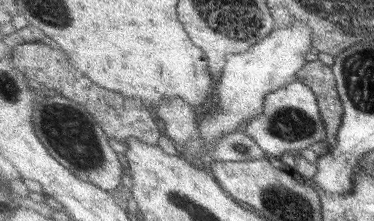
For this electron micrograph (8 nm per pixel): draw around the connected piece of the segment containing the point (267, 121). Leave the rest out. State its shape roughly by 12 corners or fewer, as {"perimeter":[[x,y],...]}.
{"perimeter":[[299,79],[267,95],[242,131],[271,157],[326,142]]}

